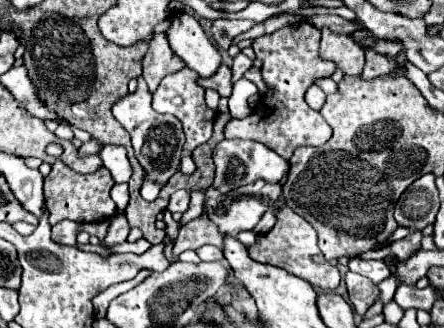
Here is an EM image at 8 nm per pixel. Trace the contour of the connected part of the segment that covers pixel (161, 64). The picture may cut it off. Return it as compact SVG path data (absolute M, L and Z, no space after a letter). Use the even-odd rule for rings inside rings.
M162 20L154 26L150 48L142 60L142 68L144 68L142 78L148 82L148 88L152 88L152 92L158 88L164 76L184 68L184 62L172 52L166 40L166 28L170 28L170 20Z

